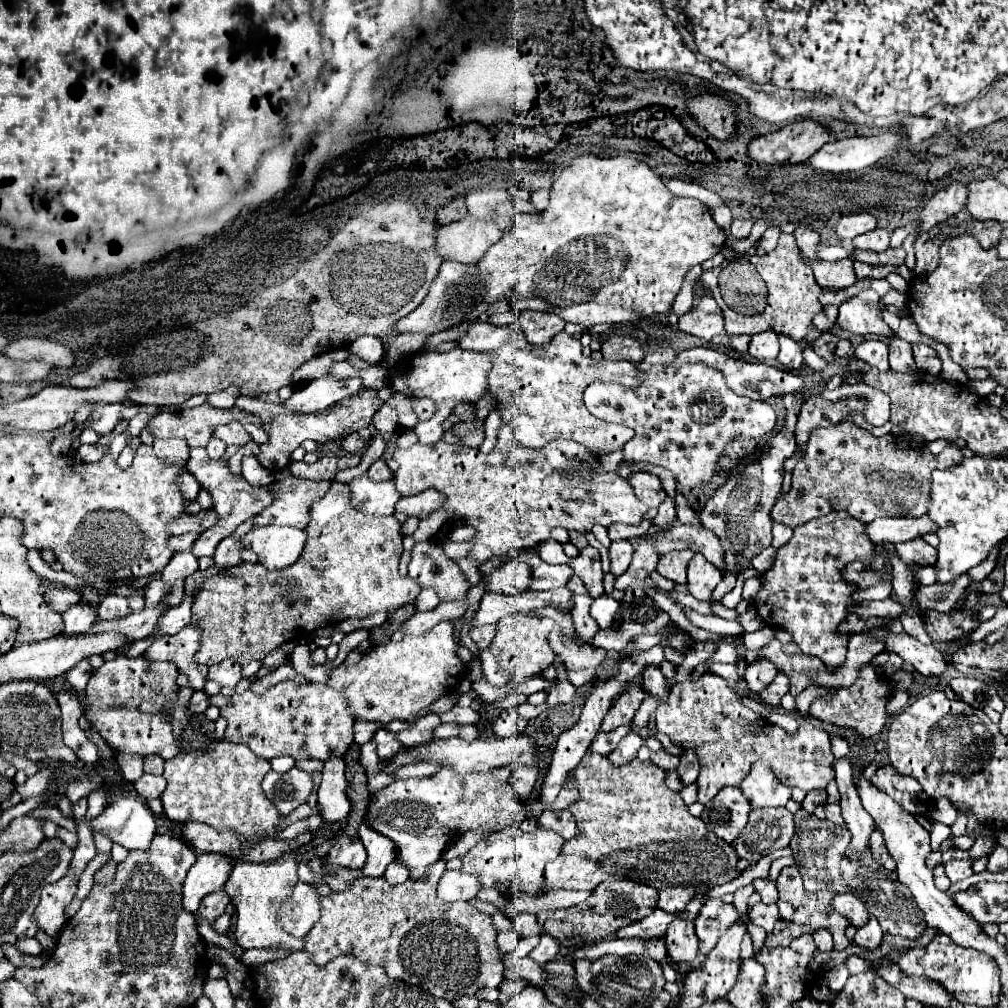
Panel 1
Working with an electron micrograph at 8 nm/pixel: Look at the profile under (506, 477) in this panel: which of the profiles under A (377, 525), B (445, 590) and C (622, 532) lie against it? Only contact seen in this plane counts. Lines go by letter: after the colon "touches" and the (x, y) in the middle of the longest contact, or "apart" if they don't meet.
A: apart
B: touches (463, 573)
C: touches (625, 523)

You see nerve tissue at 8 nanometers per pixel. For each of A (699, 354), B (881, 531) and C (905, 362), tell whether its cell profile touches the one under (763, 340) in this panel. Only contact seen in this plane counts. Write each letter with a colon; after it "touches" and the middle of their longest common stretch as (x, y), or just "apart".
A: touches (761, 362)
B: apart
C: apart

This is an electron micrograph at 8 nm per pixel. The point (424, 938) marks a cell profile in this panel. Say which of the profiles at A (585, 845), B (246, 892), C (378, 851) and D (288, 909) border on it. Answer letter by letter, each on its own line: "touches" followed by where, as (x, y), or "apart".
A: apart
B: touches (302, 944)
C: touches (372, 876)
D: touches (318, 918)

